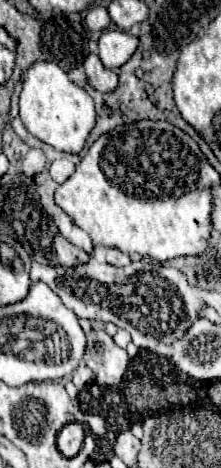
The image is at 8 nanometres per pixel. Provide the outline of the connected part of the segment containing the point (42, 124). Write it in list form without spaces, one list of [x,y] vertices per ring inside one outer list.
[[[36,62],[28,68],[20,94],[20,118],[30,134],[56,150],[78,154],[96,124],[96,110],[90,94],[76,86],[66,72],[52,62]]]

